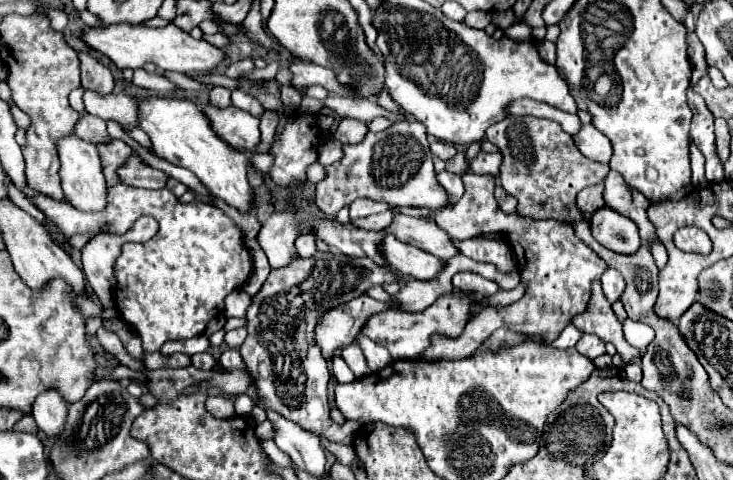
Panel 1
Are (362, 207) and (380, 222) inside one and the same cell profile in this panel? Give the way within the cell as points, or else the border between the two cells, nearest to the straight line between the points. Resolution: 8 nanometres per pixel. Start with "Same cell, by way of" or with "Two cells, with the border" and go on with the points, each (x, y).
Two cells, with the border (353, 222), (356, 220), (360, 220), (360, 218), (370, 217), (385, 212), (386, 210), (390, 210)

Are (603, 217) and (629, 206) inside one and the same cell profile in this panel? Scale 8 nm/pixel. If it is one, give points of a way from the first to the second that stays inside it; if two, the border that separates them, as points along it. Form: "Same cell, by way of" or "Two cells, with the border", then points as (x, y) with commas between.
Two cells, with the border (606, 206), (615, 209), (615, 211), (622, 213), (625, 217), (629, 217), (631, 221), (635, 222), (642, 244)

